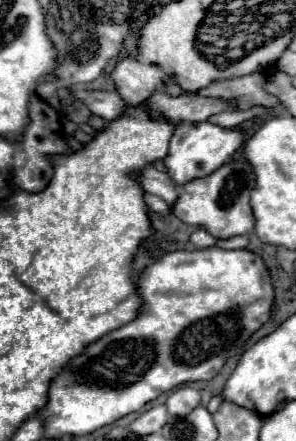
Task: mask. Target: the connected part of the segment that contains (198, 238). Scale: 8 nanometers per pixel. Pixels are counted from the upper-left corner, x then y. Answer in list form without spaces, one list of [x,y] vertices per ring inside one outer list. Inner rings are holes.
[[[197,228],[193,234],[191,234],[191,242],[197,246],[197,248],[209,248],[209,246],[215,246],[215,238],[203,230],[203,228]]]

